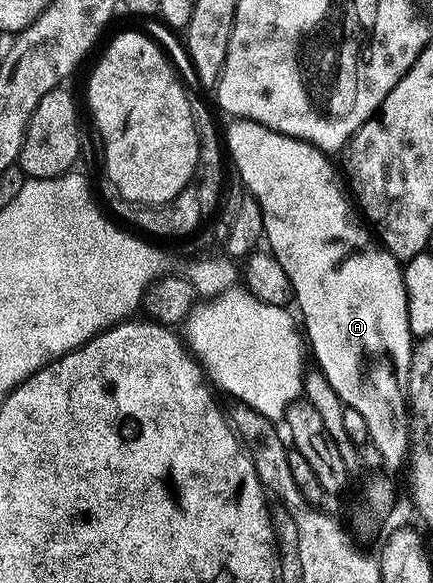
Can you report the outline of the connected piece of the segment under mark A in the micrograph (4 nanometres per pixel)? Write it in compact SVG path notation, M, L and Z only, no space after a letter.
M233 118L230 121L230 126L223 130L223 146L227 151L227 158L234 162L237 165L237 170L241 173L241 182L247 188L248 193L252 194L253 198L256 199L259 204L259 208L261 209L261 215L263 216L263 228L265 229L264 241L269 242L268 249L271 251L274 258L279 260L279 264L283 264L283 272L287 272L287 280L291 280L291 284L293 285L293 297L295 299L295 306L298 306L301 309L301 314L305 317L305 326L303 322L303 334L307 339L307 346L313 349L313 356L311 352L311 358L314 358L316 369L321 371L323 376L327 376L327 384L331 384L331 388L335 388L335 392L339 396L339 400L344 402L346 407L350 410L355 410L357 412L362 413L363 418L367 420L367 426L369 428L369 442L371 446L374 446L377 449L377 454L381 457L381 462L385 466L401 466L404 467L407 462L407 453L409 446L409 408L407 405L407 387L409 385L409 369L411 368L411 360L413 359L413 348L415 345L415 339L413 337L413 333L411 332L411 324L407 320L407 288L405 287L405 271L403 269L402 263L398 262L395 256L391 256L391 252L386 250L384 246L381 245L380 241L371 233L370 227L366 225L364 221L359 217L358 211L355 209L354 203L351 201L350 195L347 193L346 183L343 181L342 175L339 173L338 167L337 170L335 167L329 163L330 155L326 153L326 151L320 150L318 146L313 146L309 142L304 142L303 140L299 140L298 138L292 138L291 136L287 136L286 134L280 134L279 132L275 132L271 128L267 128L263 124L259 124L255 120L251 120L250 118Z

